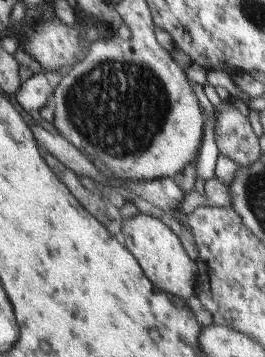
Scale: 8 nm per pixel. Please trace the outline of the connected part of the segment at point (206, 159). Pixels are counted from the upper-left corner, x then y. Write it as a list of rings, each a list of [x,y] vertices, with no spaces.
[[[196,83],[192,84],[196,88],[196,99],[200,100],[200,108],[204,108],[204,128],[203,144],[200,147],[199,155],[196,156],[196,179],[198,177],[209,179],[215,176],[215,162],[219,155],[217,144],[213,134],[213,125],[215,121],[214,109],[202,92],[202,86]]]

